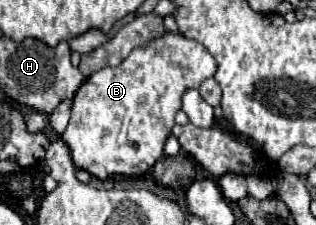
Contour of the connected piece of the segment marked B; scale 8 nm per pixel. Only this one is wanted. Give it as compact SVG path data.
M166 32L164 36L150 40L146 46L134 48L120 66L108 66L88 76L74 96L70 124L62 138L70 148L74 166L88 170L100 180L114 174L142 176L148 172L164 156L164 142L176 124L174 116L182 108L182 94L190 88L198 88L206 78L214 76L214 72L214 58L202 48L202 44L196 44L182 34Z

